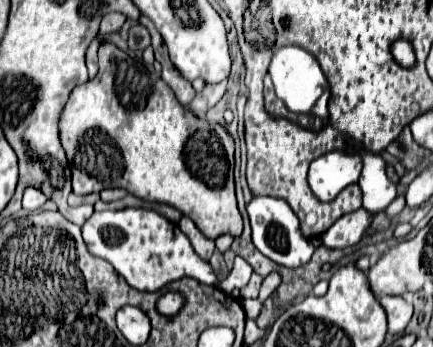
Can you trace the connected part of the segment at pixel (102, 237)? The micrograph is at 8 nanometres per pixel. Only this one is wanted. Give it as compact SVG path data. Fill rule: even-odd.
M125 208L93 212L93 216L83 224L83 240L93 256L107 260L131 288L141 292L155 292L185 276L209 286L217 286L217 276L211 264L195 254L189 238L179 230L177 224L169 222L155 210Z

